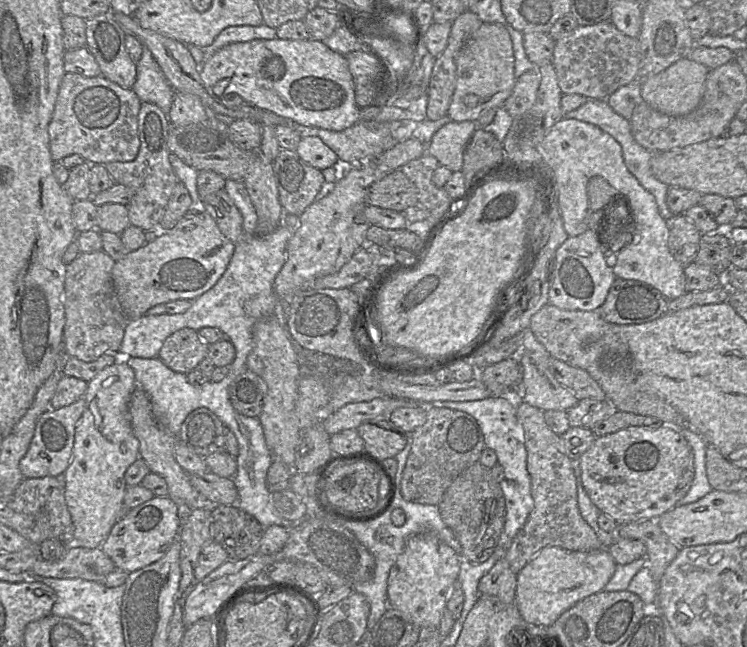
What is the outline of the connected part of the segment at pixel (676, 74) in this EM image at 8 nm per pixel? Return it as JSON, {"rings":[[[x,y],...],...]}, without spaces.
{"rings":[[[683,58],[666,70],[645,77],[641,85],[643,101],[653,109],[670,116],[684,116],[698,107],[704,92],[709,68],[689,58]]]}

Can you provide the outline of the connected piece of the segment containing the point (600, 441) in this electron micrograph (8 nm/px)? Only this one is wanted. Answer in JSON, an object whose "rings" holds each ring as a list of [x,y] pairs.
{"rings":[[[667,425],[634,426],[597,437],[579,460],[589,498],[618,525],[656,520],[675,507],[694,479],[693,451],[685,438]]]}

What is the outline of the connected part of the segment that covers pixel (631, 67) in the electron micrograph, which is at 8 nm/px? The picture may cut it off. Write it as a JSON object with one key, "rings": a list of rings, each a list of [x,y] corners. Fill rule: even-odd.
{"rings":[[[611,21],[579,25],[555,41],[553,66],[562,94],[580,94],[588,98],[606,99],[618,88],[640,76],[638,38],[619,31]]]}

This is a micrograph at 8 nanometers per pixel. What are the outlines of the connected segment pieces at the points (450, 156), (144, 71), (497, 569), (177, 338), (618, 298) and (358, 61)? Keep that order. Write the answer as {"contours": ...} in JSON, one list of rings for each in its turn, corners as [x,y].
{"contours":[[[[477,120],[451,121],[435,132],[426,146],[426,154],[434,156],[439,165],[452,172],[461,171],[465,147],[478,128]]],[[[145,45],[136,66],[136,81],[131,89],[142,102],[153,103],[168,114],[176,91],[171,87],[161,67]]],[[[503,557],[479,581],[479,596],[489,596],[504,604],[513,604],[516,600],[516,575],[511,571]]],[[[183,328],[164,341],[157,357],[171,370],[188,374],[198,369],[207,353],[208,344],[199,336],[198,331]]],[[[616,278],[598,313],[611,324],[643,324],[667,313],[670,301],[649,284]]],[[[367,47],[344,55],[354,82],[355,102],[362,109],[374,104],[376,96],[376,83],[380,71],[380,61]]]]}

